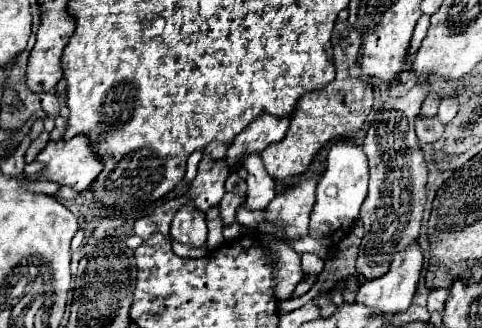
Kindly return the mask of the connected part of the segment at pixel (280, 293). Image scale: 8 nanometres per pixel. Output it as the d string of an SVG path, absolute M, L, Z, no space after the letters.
M265 236L263 240L277 256L277 266L275 266L275 296L277 300L289 300L297 284L303 280L303 268L301 268L301 256L287 244L275 240L273 236Z

